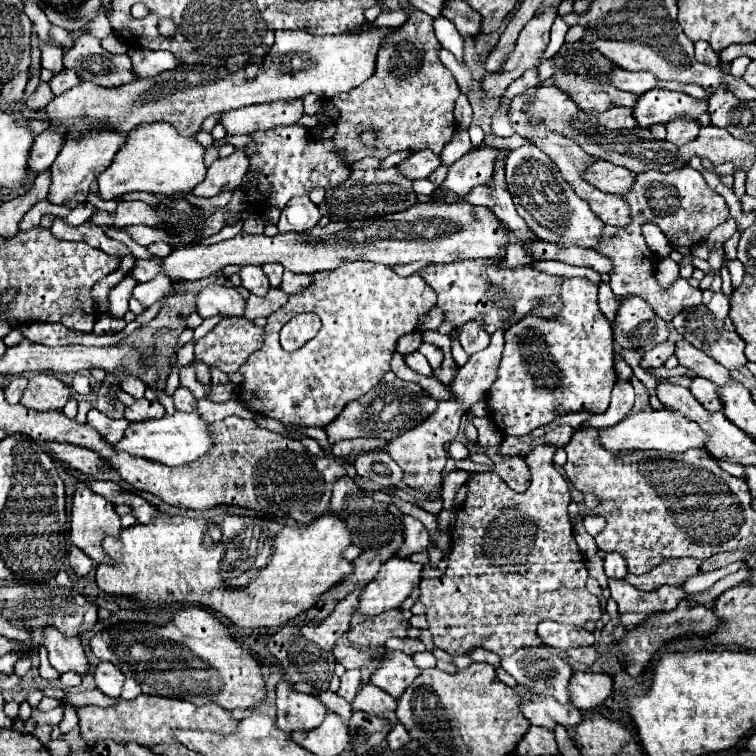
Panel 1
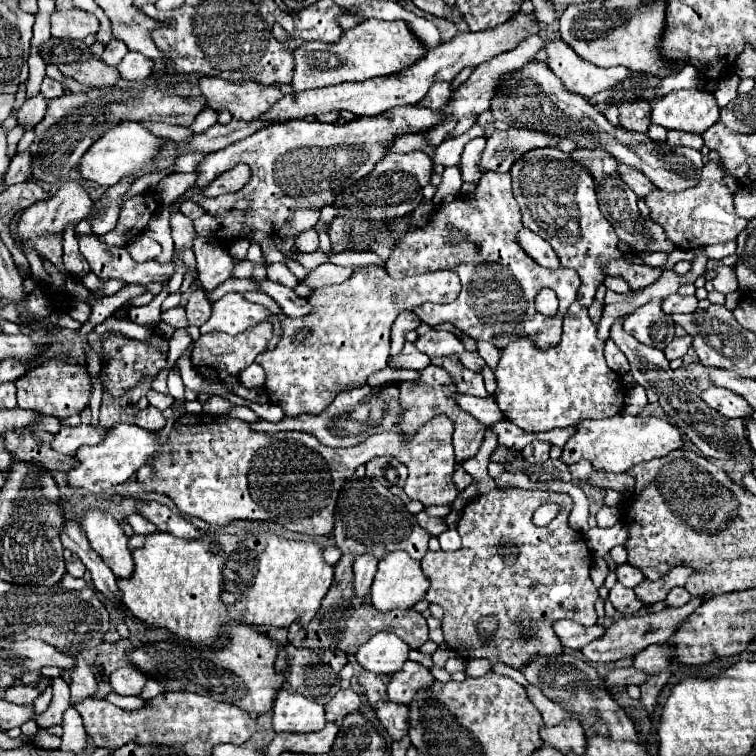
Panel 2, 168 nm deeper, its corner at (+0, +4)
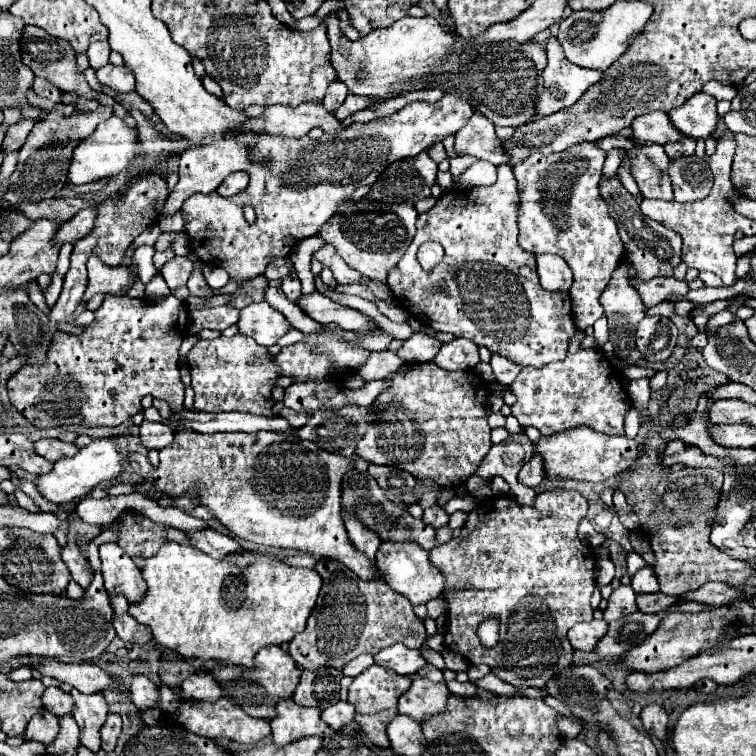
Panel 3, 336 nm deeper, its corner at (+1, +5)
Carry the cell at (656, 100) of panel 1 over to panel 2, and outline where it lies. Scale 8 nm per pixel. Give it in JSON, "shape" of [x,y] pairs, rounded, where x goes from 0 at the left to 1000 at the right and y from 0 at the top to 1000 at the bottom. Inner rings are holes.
{"shape":[[[890,119],[861,135],[861,159],[882,172],[930,177],[951,159],[951,140],[935,119]]]}

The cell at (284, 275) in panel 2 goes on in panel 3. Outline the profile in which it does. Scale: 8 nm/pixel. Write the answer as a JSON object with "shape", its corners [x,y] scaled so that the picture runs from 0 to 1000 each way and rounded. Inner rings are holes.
{"shape":[[[378,364],[376,369],[373,369],[373,380],[370,380],[376,388],[378,388],[378,393],[384,396],[384,398],[392,398],[392,393],[397,393],[399,388],[397,388],[397,372],[392,369],[392,366],[384,366],[384,364]]]}

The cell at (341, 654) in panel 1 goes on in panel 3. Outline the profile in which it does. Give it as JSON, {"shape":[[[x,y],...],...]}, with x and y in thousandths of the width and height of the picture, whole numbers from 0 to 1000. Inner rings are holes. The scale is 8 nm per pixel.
{"shape":[[[521,851],[521,853],[508,856],[505,861],[500,861],[495,866],[495,877],[508,882],[508,885],[519,885],[526,893],[548,893],[556,882],[563,880],[556,861],[540,858],[532,851]]]}

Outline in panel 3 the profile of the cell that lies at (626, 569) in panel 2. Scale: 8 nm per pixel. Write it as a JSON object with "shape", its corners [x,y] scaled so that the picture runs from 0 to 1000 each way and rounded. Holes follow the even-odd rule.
{"shape":[[[849,750],[841,755],[841,761],[833,763],[833,776],[841,784],[868,784],[870,769],[868,769],[868,761],[862,758],[860,750]]]}

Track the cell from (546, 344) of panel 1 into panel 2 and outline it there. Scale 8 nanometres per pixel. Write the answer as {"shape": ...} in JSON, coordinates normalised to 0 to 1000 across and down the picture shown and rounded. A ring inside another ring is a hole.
{"shape":[[[763,397],[755,402],[747,426],[745,426],[745,447],[739,458],[726,463],[713,463],[705,458],[700,447],[687,447],[684,452],[673,455],[668,463],[663,463],[663,476],[655,489],[657,500],[657,534],[676,556],[694,571],[724,571],[731,566],[750,566],[761,563],[763,558],[774,553],[795,556],[806,553],[811,548],[819,548],[824,542],[824,505],[821,497],[813,495],[798,471],[800,452],[790,447],[790,431],[782,426],[776,407],[771,407]]]}

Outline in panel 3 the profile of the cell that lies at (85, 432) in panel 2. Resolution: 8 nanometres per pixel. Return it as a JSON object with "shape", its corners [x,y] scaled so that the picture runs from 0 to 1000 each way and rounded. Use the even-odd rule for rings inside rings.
{"shape":[[[53,581],[48,583],[48,599],[56,599],[63,610],[77,610],[79,604],[95,604],[103,599],[101,586],[87,586],[79,581]]]}

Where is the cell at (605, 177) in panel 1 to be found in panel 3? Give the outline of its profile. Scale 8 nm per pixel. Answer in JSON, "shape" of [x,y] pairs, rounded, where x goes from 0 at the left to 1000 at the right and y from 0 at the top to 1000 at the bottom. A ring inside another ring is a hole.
{"shape":[[[857,189],[841,192],[839,197],[828,200],[828,216],[833,218],[833,229],[847,247],[849,261],[862,263],[892,263],[889,245],[884,237],[884,205],[878,202],[876,192]]]}

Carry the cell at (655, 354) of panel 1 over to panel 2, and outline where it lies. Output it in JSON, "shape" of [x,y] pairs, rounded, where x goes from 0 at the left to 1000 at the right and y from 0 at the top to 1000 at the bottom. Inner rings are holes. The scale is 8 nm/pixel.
{"shape":[[[909,442],[909,444],[901,444],[901,447],[890,447],[890,450],[885,452],[885,458],[880,460],[882,476],[903,474],[903,471],[909,468],[909,463],[914,460],[914,455],[917,455],[917,447],[911,447],[911,442]]]}

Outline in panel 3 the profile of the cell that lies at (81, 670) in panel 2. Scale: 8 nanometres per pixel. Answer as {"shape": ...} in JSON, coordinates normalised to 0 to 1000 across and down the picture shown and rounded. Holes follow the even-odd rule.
{"shape":[[[93,914],[98,925],[98,951],[106,962],[106,983],[124,996],[132,991],[132,959],[143,946],[143,933],[135,917],[111,919],[106,914]]]}

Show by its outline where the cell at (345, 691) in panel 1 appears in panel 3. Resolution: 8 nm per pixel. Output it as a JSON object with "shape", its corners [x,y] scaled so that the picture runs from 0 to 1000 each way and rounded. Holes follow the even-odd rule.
{"shape":[[[447,927],[437,938],[426,940],[426,951],[429,951],[429,956],[434,956],[439,964],[447,967],[455,959],[468,954],[468,943],[471,943],[468,933],[463,933],[460,927]]]}

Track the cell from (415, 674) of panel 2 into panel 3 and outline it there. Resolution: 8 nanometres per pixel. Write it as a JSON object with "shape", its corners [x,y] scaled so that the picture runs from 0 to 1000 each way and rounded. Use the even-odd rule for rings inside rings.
{"shape":[[[548,893],[540,914],[534,914],[526,925],[526,940],[550,954],[558,954],[571,943],[582,943],[582,938],[587,938],[590,922],[590,903],[574,903],[563,896]]]}

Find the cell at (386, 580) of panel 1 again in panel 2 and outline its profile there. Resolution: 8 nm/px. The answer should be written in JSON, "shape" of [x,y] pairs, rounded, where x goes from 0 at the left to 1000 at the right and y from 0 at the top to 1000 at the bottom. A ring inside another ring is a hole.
{"shape":[[[517,730],[501,743],[491,775],[491,796],[501,810],[522,804],[546,804],[562,791],[567,765],[560,759],[557,746],[536,730]]]}

